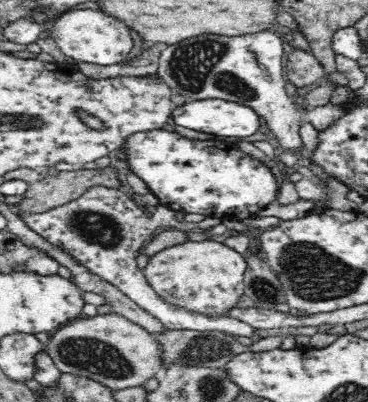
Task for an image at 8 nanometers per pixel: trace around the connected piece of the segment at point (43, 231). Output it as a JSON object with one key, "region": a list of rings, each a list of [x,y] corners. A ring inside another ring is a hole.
{"region":[[[91,186],[76,200],[45,213],[26,215],[23,220],[39,236],[45,238],[53,246],[61,247],[61,250],[67,251],[69,255],[73,256],[73,259],[77,259],[90,272],[97,274],[102,280],[121,290],[145,312],[156,318],[164,328],[198,330],[199,332],[217,330],[250,337],[251,332],[253,332],[252,326],[241,322],[241,320],[229,316],[209,318],[167,304],[149,287],[145,277],[143,277],[143,272],[138,270],[135,258],[140,254],[143,242],[147,238],[148,240],[153,238],[151,232],[155,228],[169,226],[181,230],[205,229],[221,223],[221,219],[217,217],[206,217],[201,222],[180,223],[174,218],[175,214],[176,212],[171,208],[159,205],[154,208],[152,216],[149,216],[139,204],[135,204],[132,198],[129,198],[121,189]]]}

